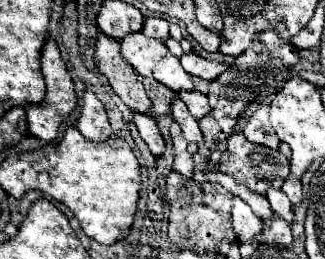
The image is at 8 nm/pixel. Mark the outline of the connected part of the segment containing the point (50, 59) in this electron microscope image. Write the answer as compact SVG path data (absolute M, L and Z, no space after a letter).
M49 39L43 47L43 55L41 55L41 69L43 69L43 77L47 83L47 95L43 99L43 103L39 105L27 105L27 125L29 125L29 133L33 137L39 137L43 141L53 141L57 137L57 131L61 127L61 123L75 111L77 107L77 93L75 93L75 85L71 81L71 75L67 71L65 61L61 59L61 51L57 47L57 43L53 39Z

